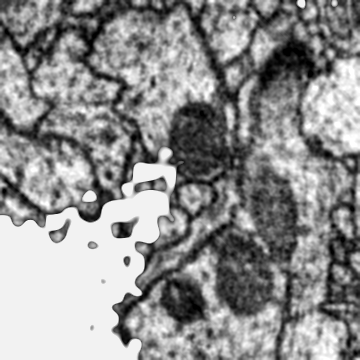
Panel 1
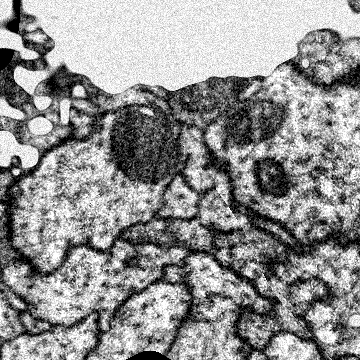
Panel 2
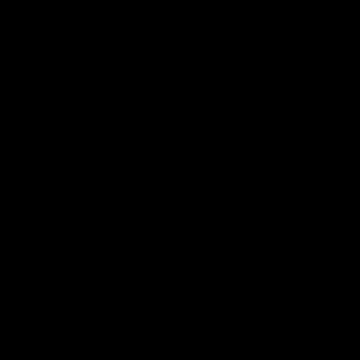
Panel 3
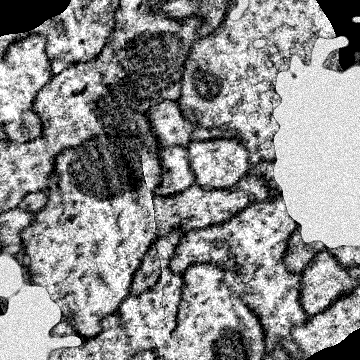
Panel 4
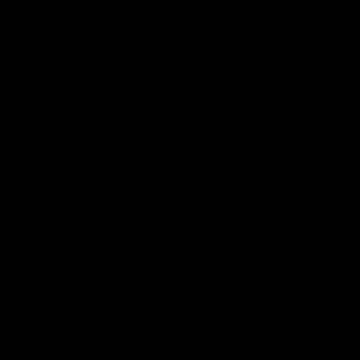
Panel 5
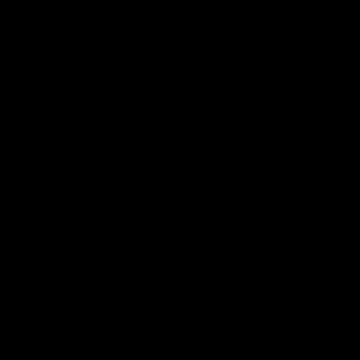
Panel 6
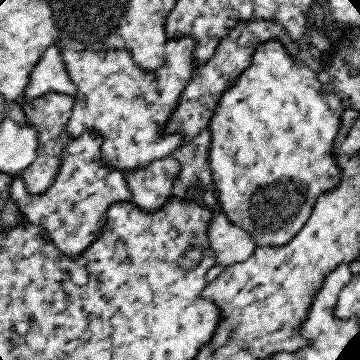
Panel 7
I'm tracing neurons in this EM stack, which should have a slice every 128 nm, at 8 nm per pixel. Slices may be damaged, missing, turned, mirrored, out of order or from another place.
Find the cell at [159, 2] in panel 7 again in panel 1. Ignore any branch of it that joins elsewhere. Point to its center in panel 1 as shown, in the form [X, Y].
[53, 175]

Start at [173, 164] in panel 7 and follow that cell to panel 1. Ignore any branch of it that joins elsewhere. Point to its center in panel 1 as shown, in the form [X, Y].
[164, 226]

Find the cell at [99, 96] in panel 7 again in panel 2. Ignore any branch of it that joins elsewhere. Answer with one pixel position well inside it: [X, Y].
[206, 358]

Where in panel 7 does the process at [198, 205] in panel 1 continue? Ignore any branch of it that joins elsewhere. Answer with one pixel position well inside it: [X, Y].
[231, 245]

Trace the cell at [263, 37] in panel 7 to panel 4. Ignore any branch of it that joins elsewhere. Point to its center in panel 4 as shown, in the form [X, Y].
[198, 206]

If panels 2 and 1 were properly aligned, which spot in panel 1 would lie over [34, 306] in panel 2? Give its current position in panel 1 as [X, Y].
[52, 44]

